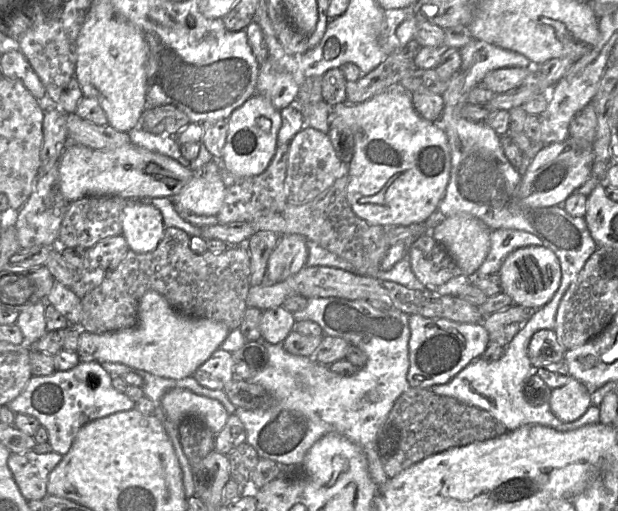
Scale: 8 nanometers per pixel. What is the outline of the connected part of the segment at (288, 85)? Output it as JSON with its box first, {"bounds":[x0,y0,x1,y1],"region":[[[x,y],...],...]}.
{"bounds":[256,60,300,110],"region":[[[269,60],[260,68],[256,84],[256,93],[267,97],[277,110],[291,105],[297,100],[300,86],[288,72],[276,71]]]}

